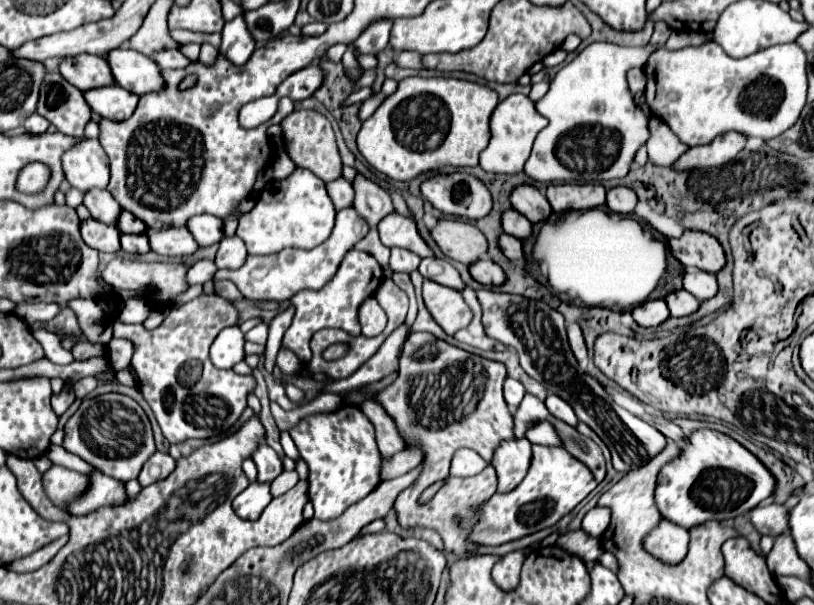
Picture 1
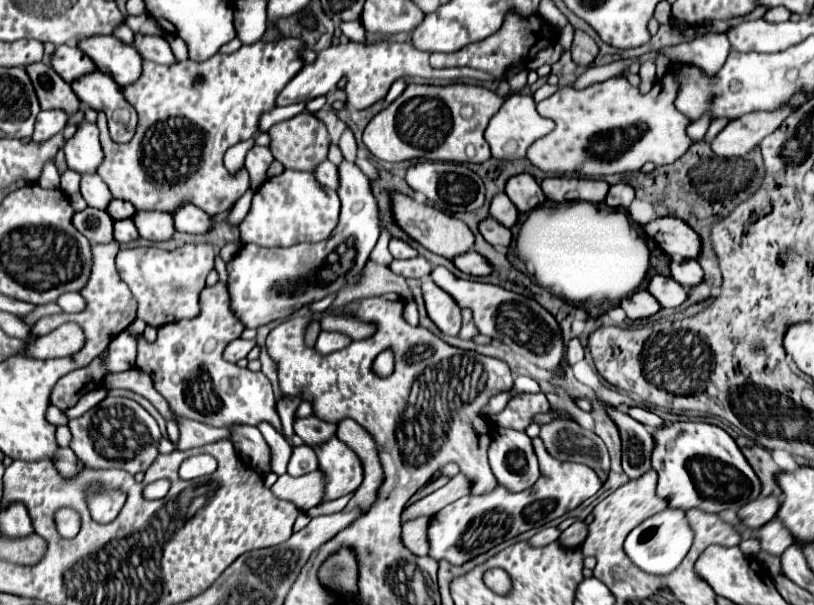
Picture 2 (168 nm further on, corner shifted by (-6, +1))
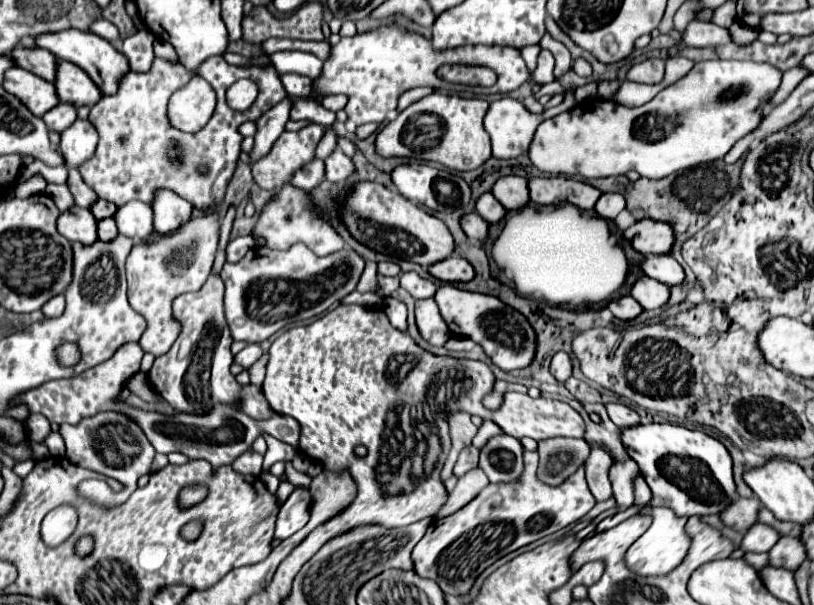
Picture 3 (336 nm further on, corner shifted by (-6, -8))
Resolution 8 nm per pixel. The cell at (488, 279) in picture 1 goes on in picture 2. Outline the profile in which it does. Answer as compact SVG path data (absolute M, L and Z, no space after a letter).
M470 250L466 254L460 254L452 260L452 264L464 272L464 274L470 274L470 276L488 276L492 272L492 266L486 262L486 258L482 258L478 252Z

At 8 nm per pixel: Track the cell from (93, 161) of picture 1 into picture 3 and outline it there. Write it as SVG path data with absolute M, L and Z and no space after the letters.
M76 119L66 131L60 133L60 149L66 161L66 167L80 167L86 159L94 157L98 145L98 133L90 121Z

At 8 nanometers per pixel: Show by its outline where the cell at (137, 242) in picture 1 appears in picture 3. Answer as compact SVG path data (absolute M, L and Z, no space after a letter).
M102 219L98 221L98 239L100 241L110 241L110 239L116 239L120 233L118 233L118 227L114 223L114 219Z

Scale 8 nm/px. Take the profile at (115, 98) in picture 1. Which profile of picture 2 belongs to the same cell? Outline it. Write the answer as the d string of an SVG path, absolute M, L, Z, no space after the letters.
M94 70L92 74L76 78L70 86L82 104L94 110L104 110L104 114L108 116L110 136L118 144L132 140L136 128L136 114L132 106L122 98L118 84L110 76Z

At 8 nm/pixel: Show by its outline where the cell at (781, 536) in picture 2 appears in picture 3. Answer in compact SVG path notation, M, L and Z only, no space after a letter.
M754 523L752 529L746 531L740 549L746 553L768 553L774 547L774 543L778 543L778 539L780 533L774 527L764 523Z

